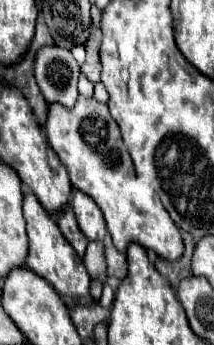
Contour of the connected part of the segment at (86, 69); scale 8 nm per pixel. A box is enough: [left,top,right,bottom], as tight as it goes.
[81,39,101,83]

